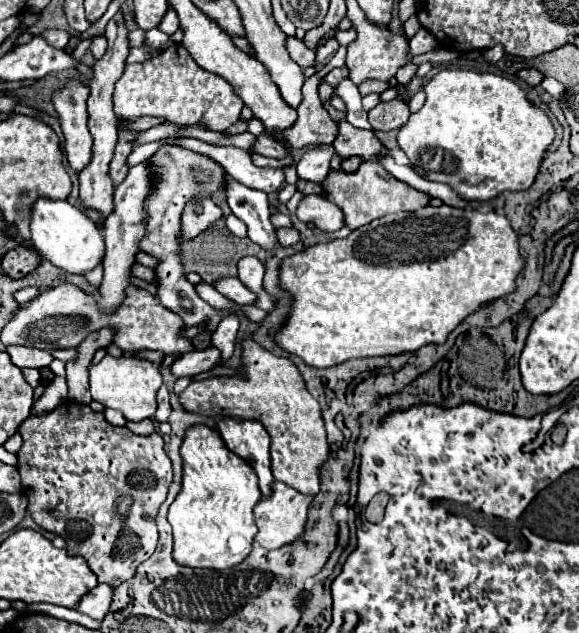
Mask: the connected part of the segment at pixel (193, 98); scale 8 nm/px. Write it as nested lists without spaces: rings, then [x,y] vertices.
[[[182,44],[170,46],[160,56],[142,64],[126,66],[114,88],[114,114],[120,120],[138,116],[156,116],[176,124],[200,124],[202,120],[214,132],[224,132],[240,118],[242,106],[234,88],[224,78],[202,70]]]

